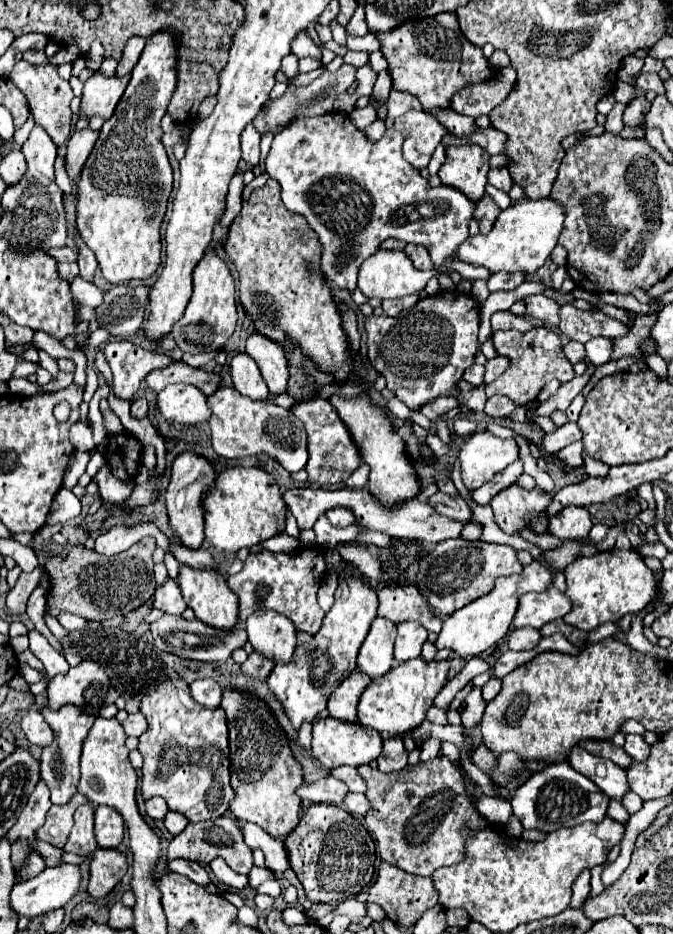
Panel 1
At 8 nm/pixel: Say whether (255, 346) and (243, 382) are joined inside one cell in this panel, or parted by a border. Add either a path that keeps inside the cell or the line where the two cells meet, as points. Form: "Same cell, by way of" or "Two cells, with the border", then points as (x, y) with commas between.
Two cells, with the border (245, 350), (246, 354), (256, 361), (262, 373), (262, 378), (268, 385), (269, 392)

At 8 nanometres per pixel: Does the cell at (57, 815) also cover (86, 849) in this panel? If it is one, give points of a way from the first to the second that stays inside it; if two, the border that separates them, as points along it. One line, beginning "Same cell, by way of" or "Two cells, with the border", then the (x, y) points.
Two cells, with the border (63, 849), (66, 845), (71, 829), (73, 828), (73, 817), (76, 813), (76, 810), (80, 806), (89, 803)

